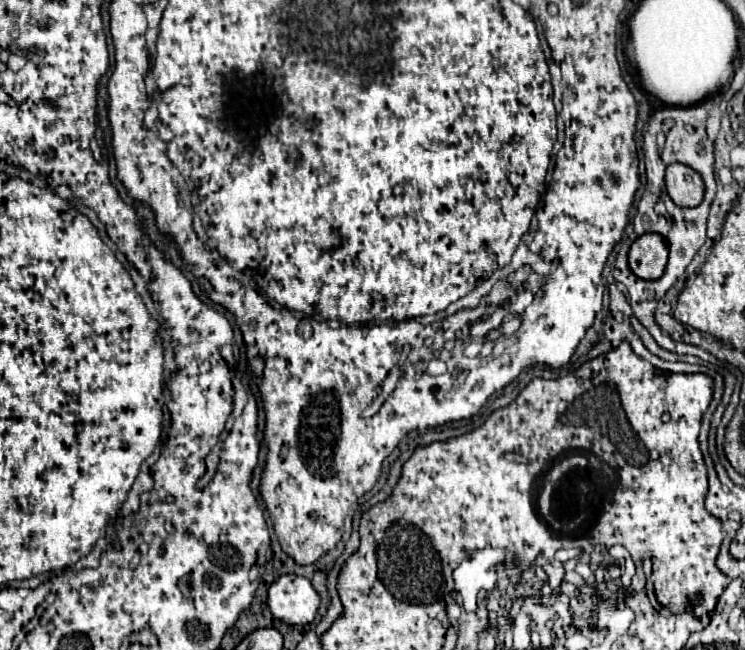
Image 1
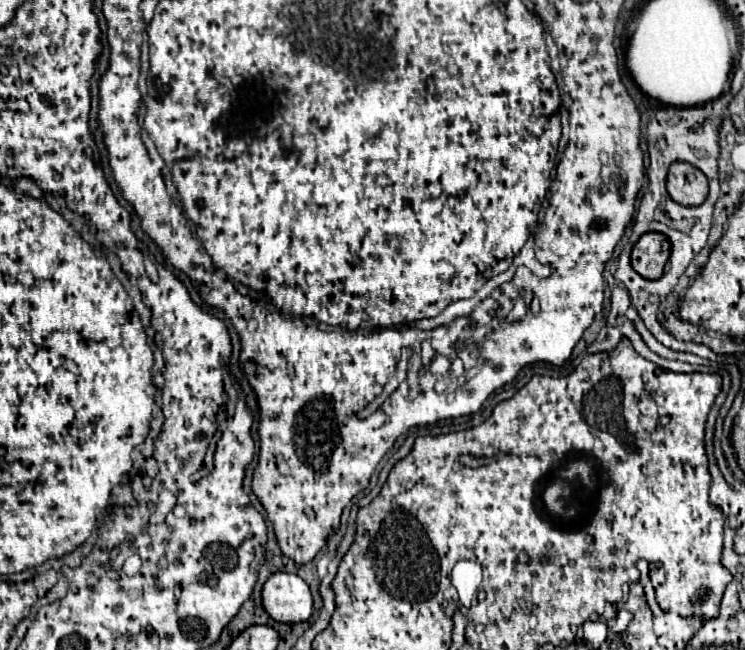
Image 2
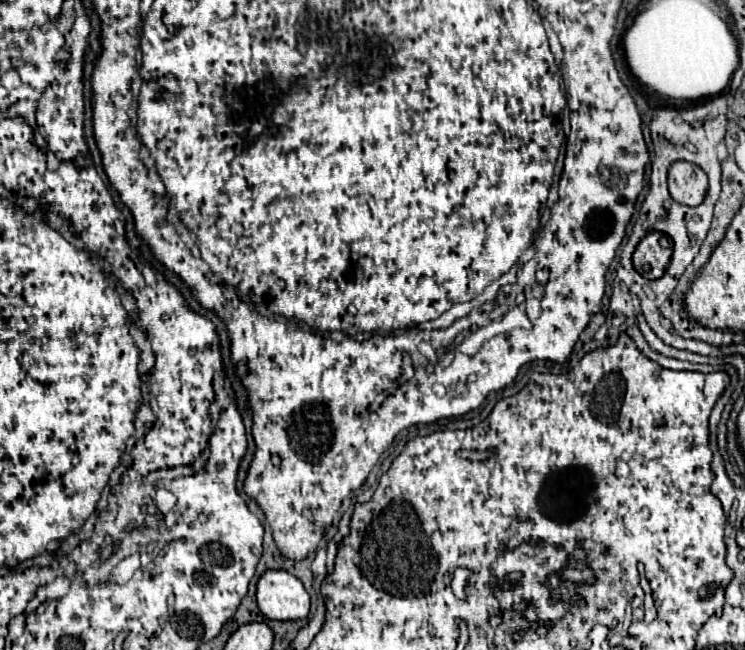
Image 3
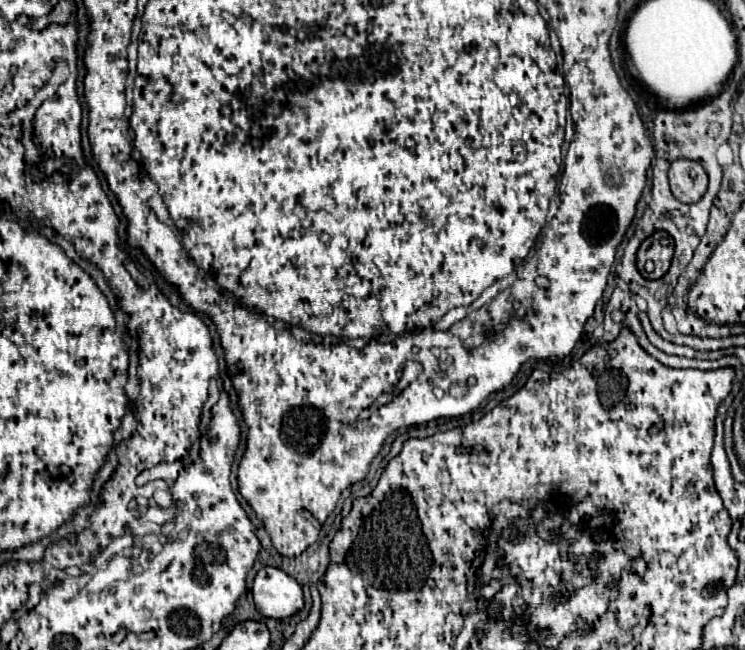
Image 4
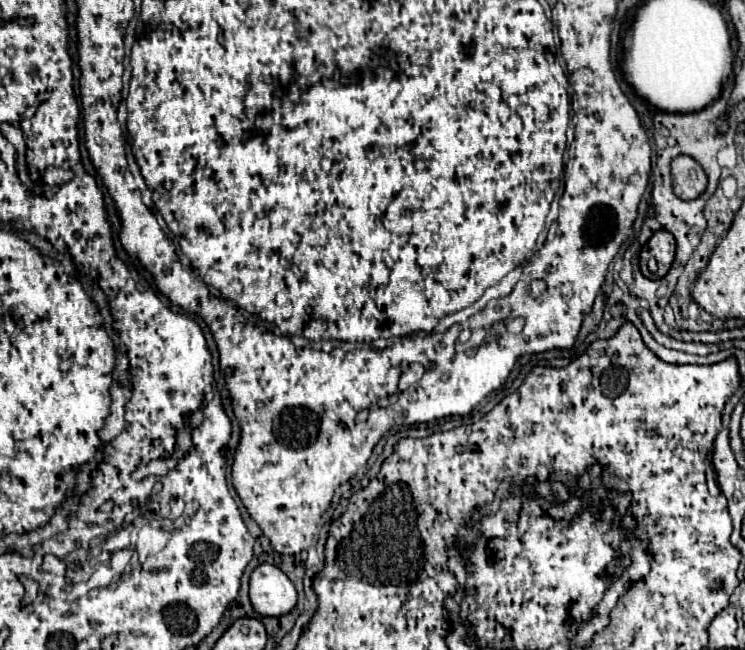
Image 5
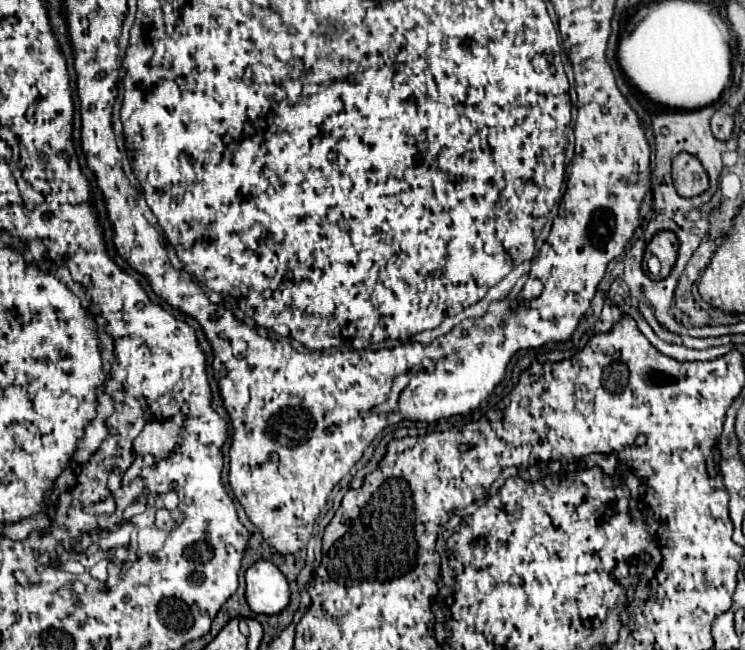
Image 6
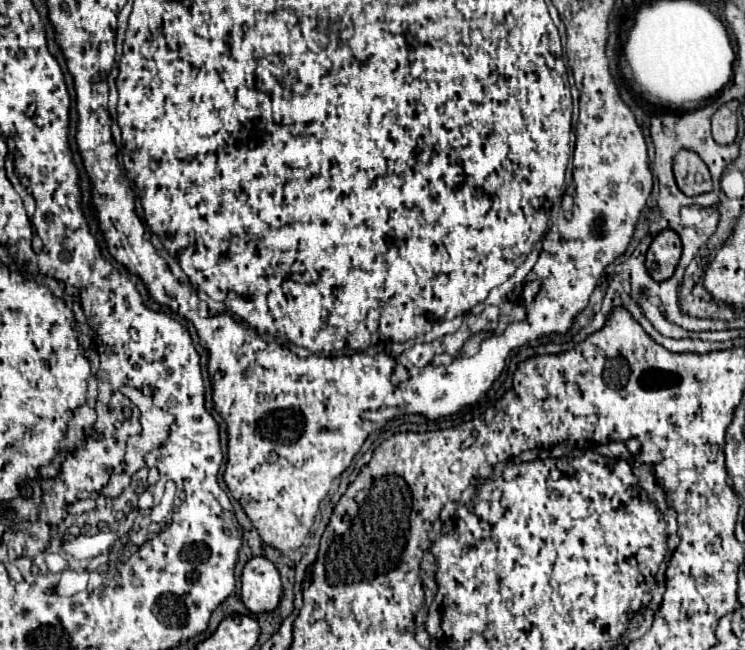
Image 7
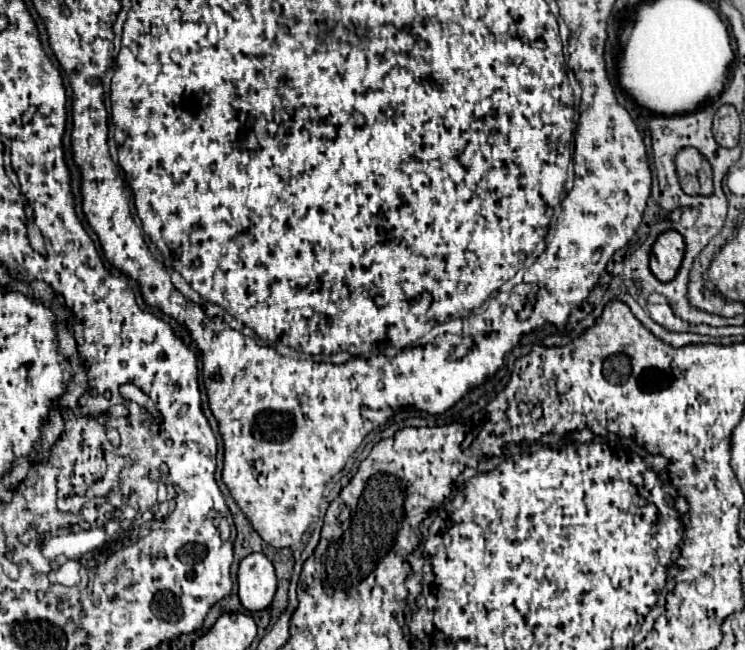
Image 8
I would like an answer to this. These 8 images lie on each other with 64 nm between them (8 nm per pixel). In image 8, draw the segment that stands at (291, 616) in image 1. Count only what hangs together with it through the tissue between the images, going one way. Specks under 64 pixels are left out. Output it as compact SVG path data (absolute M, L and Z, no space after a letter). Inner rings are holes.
M248 554L238 566L238 596L246 610L256 612L270 606L276 592L272 562L262 554Z

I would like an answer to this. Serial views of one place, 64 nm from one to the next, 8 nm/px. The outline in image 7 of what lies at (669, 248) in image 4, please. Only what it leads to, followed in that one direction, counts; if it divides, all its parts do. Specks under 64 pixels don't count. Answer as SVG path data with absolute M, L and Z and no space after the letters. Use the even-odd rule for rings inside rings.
M662 230L650 244L648 254L650 254L652 262L658 264L658 268L650 276L654 280L668 280L674 274L676 264L682 254L680 236L674 230Z

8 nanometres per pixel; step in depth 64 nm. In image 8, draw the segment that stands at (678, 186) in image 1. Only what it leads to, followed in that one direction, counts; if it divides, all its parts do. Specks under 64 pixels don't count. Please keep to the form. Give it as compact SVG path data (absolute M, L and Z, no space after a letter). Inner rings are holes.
M682 148L676 156L676 172L680 186L686 194L710 196L712 188L712 166L696 148Z

